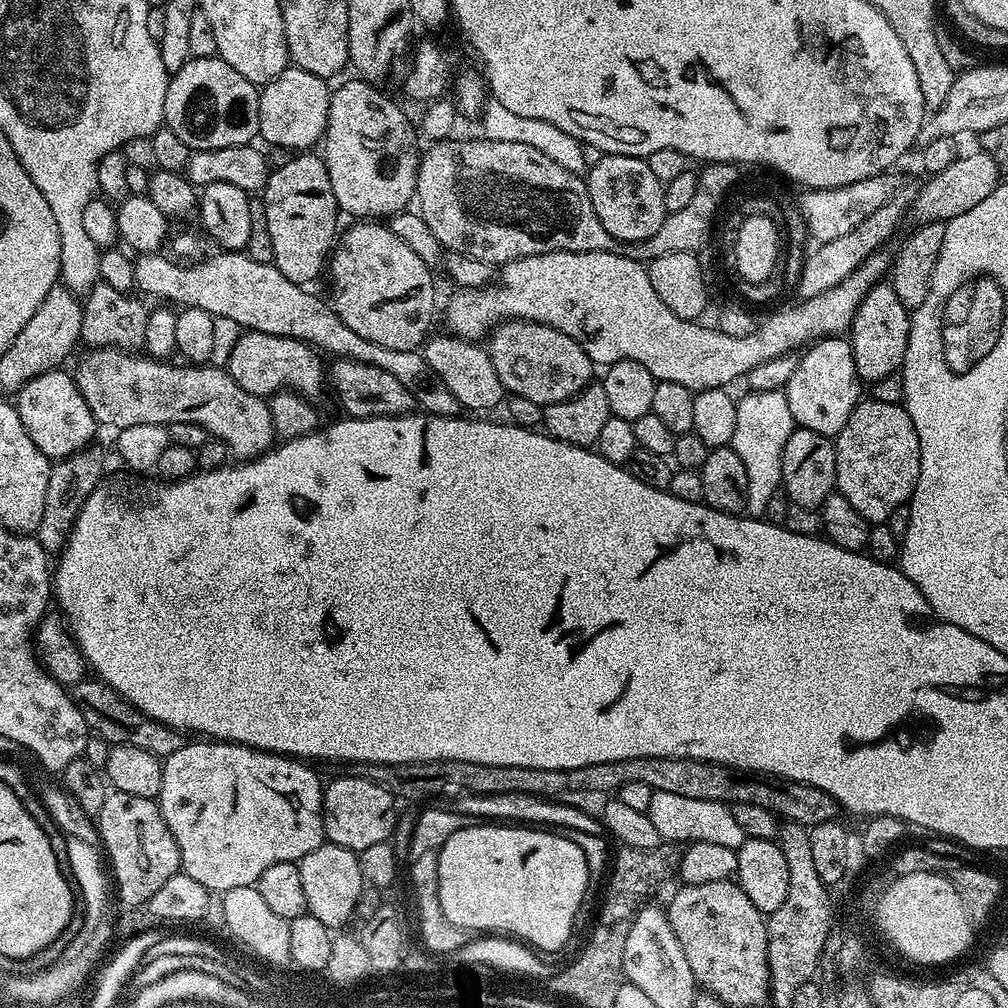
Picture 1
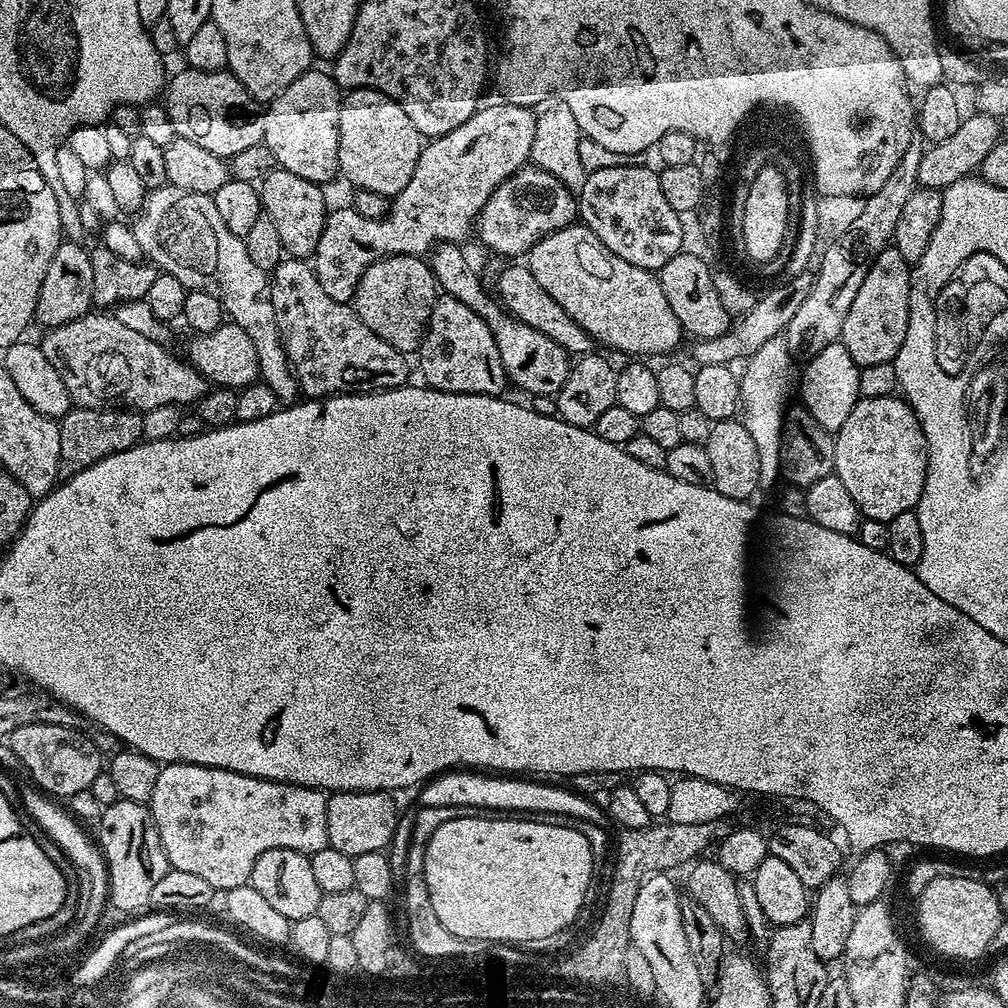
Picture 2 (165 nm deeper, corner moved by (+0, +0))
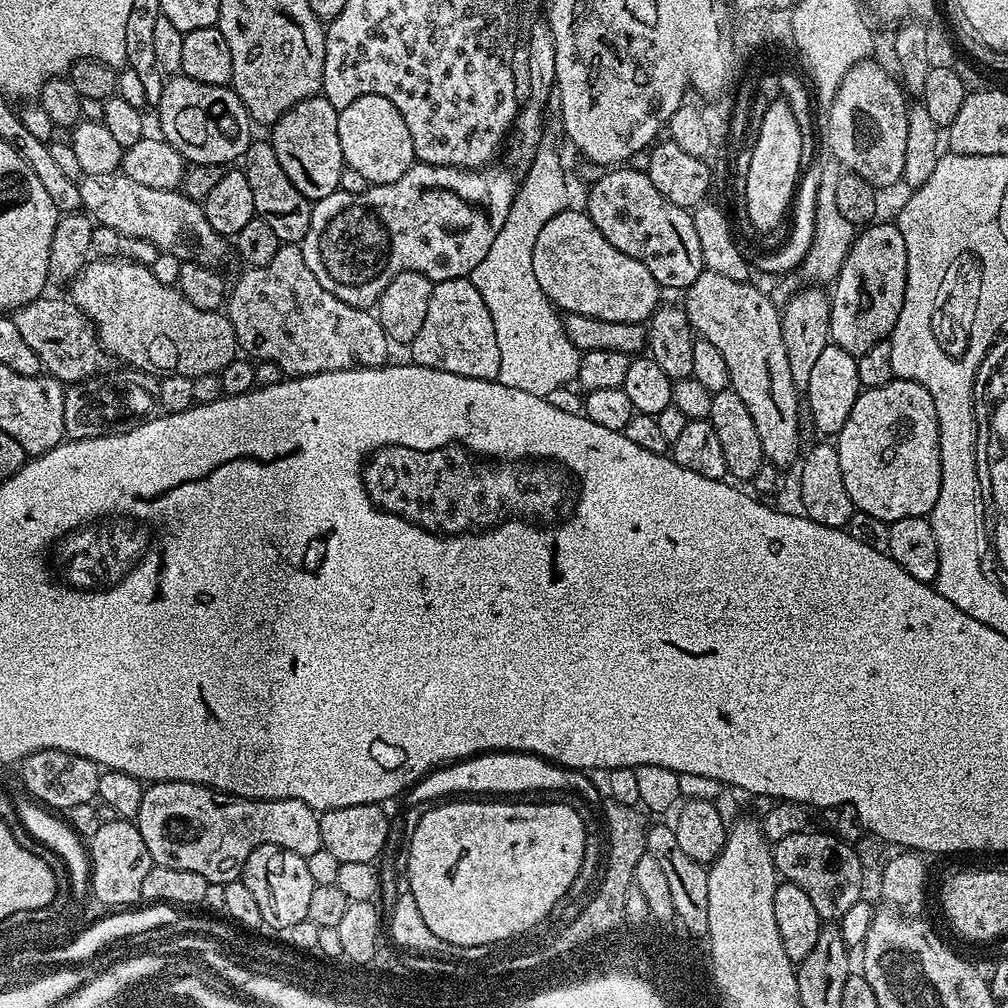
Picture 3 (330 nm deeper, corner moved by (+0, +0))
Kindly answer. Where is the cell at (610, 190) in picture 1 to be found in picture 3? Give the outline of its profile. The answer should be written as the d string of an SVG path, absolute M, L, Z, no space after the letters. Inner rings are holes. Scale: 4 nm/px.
M628 166L608 170L613 172L605 171L588 188L588 217L614 247L622 250L622 254L650 269L657 284L665 289L686 290L694 278L705 271L692 212L674 206L674 202L666 202L666 198L654 190L654 182L650 182L647 171L624 167Z

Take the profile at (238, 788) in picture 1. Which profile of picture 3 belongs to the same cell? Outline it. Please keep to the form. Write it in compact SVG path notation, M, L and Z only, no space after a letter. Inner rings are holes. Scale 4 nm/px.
M157 780L149 783L142 794L142 806L140 807L140 813L134 818L134 823L140 829L142 842L146 842L146 850L150 850L153 865L161 864L162 866L170 866L178 870L194 870L194 874L202 874L202 878L206 878L209 884L226 885L231 880L241 879L246 858L250 858L252 851L263 844L282 846L286 850L294 850L294 854L302 854L306 857L314 854L321 848L320 817L316 809L306 806L306 802L298 802L297 800L249 800L247 796L234 796L230 792L207 788L204 784L191 784L181 780Z

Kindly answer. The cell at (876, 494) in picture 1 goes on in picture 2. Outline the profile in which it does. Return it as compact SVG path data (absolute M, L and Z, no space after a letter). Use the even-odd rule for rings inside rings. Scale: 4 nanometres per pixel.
M893 394L886 398L857 400L854 410L850 410L850 418L842 422L834 439L834 474L842 478L846 491L850 493L850 498L854 498L854 506L858 506L863 519L888 521L890 518L898 518L898 514L906 514L915 509L926 482L928 447L922 426L907 399Z

